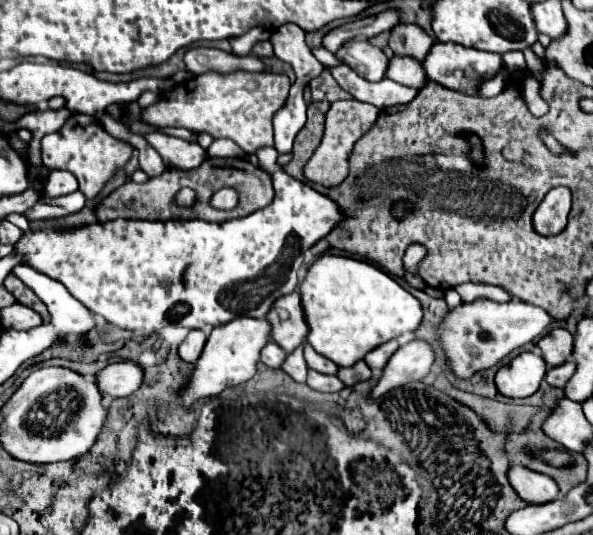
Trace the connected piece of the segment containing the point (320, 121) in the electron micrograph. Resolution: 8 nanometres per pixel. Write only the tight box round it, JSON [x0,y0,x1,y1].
[286,101,330,183]

